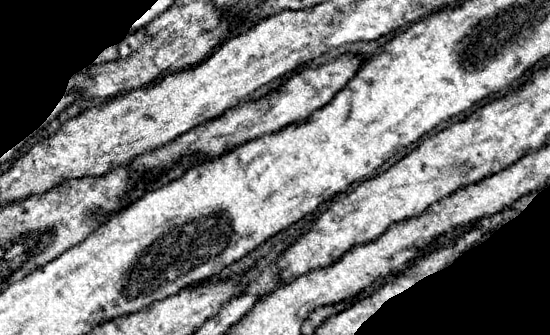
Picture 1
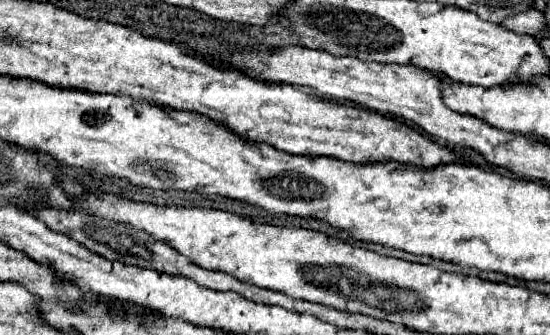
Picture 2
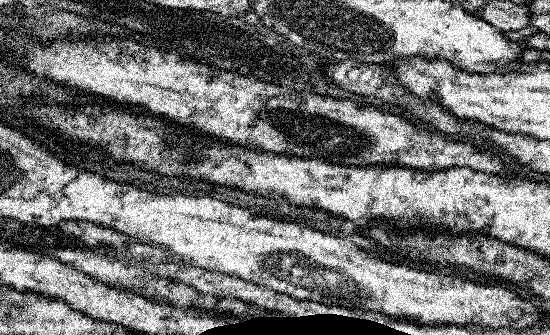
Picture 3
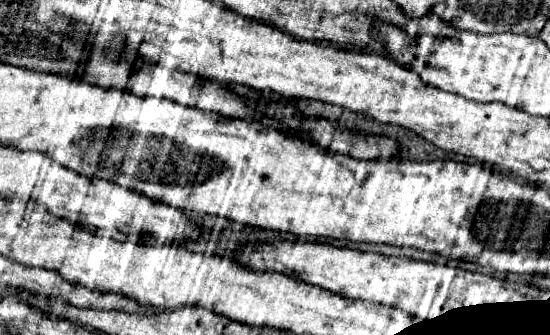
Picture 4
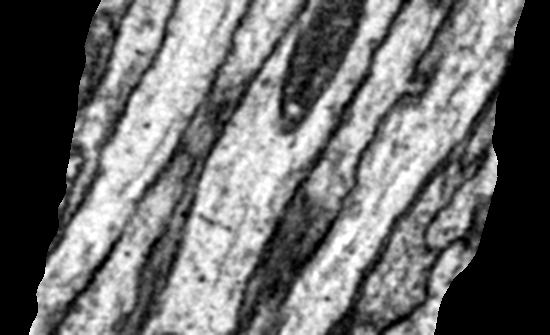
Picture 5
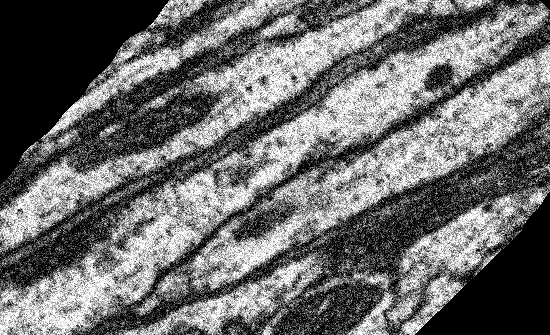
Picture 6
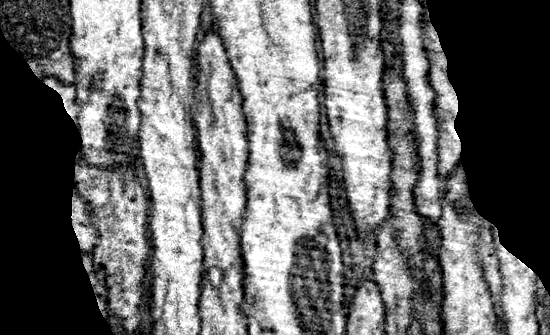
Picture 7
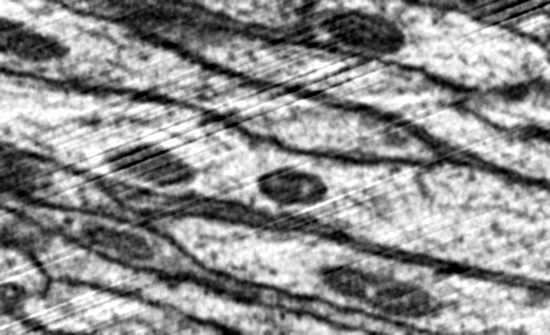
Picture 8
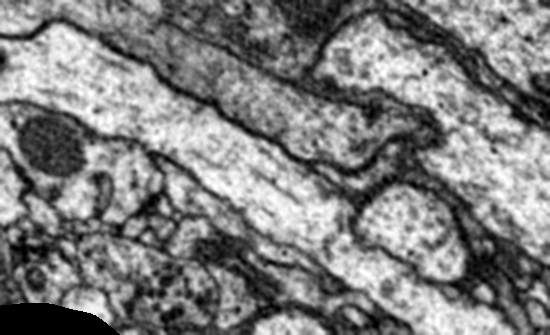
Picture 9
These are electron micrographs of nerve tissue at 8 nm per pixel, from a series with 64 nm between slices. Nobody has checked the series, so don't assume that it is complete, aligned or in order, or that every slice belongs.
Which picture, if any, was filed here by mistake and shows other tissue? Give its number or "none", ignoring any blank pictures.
9

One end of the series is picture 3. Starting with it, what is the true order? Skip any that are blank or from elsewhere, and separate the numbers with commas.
3, 6, 2, 8, 7, 1, 4, 5

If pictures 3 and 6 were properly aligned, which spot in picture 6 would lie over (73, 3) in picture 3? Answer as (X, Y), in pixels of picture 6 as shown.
(535, 145)

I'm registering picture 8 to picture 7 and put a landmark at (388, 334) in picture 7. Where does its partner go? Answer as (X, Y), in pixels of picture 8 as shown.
(81, 219)

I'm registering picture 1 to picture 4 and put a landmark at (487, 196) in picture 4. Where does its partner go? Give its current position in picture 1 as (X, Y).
(445, 38)

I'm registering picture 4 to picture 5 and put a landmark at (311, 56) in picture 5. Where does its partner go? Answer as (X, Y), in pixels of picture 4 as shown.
(158, 162)

